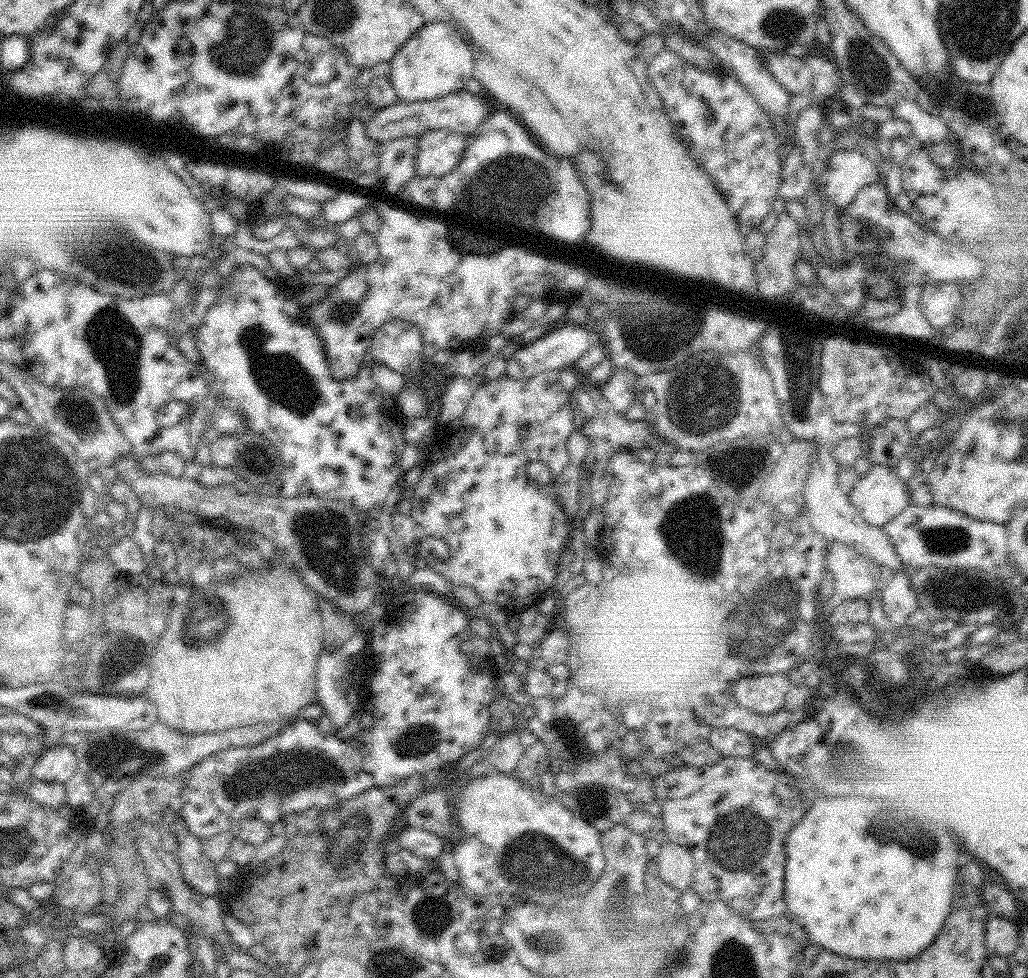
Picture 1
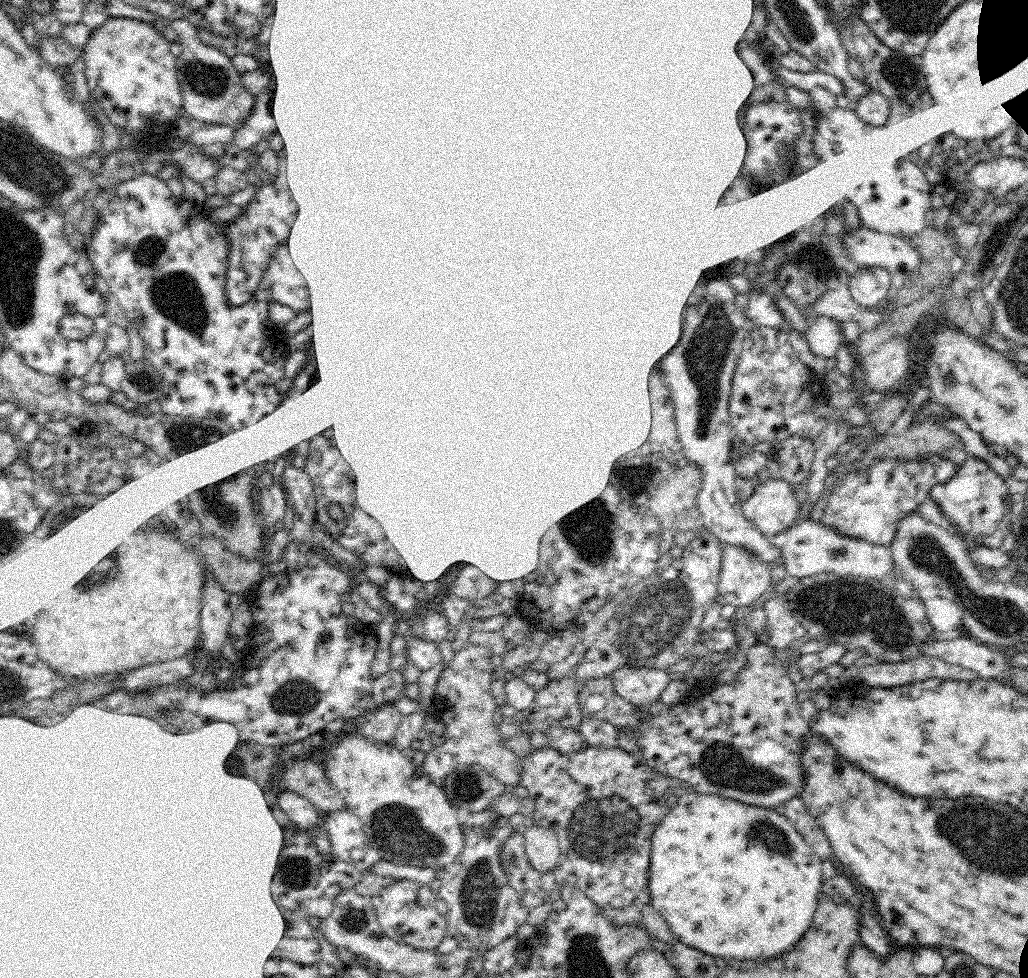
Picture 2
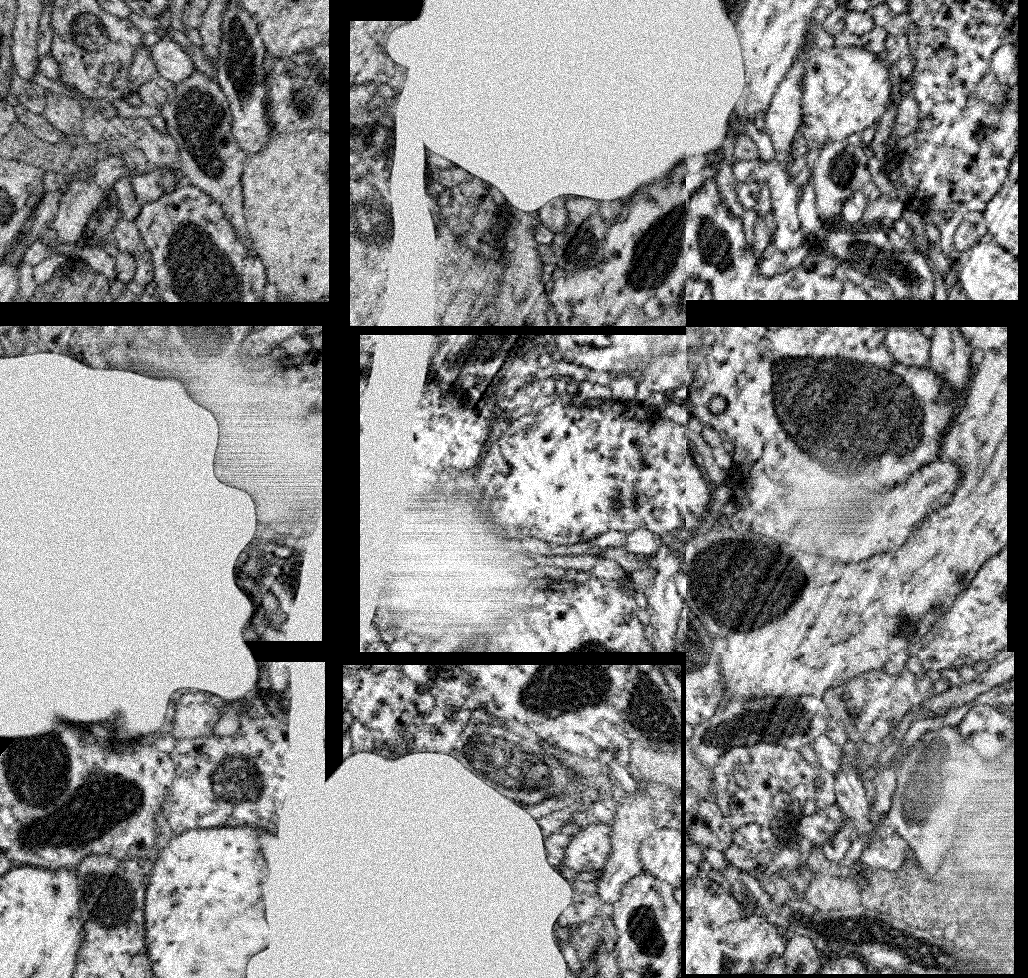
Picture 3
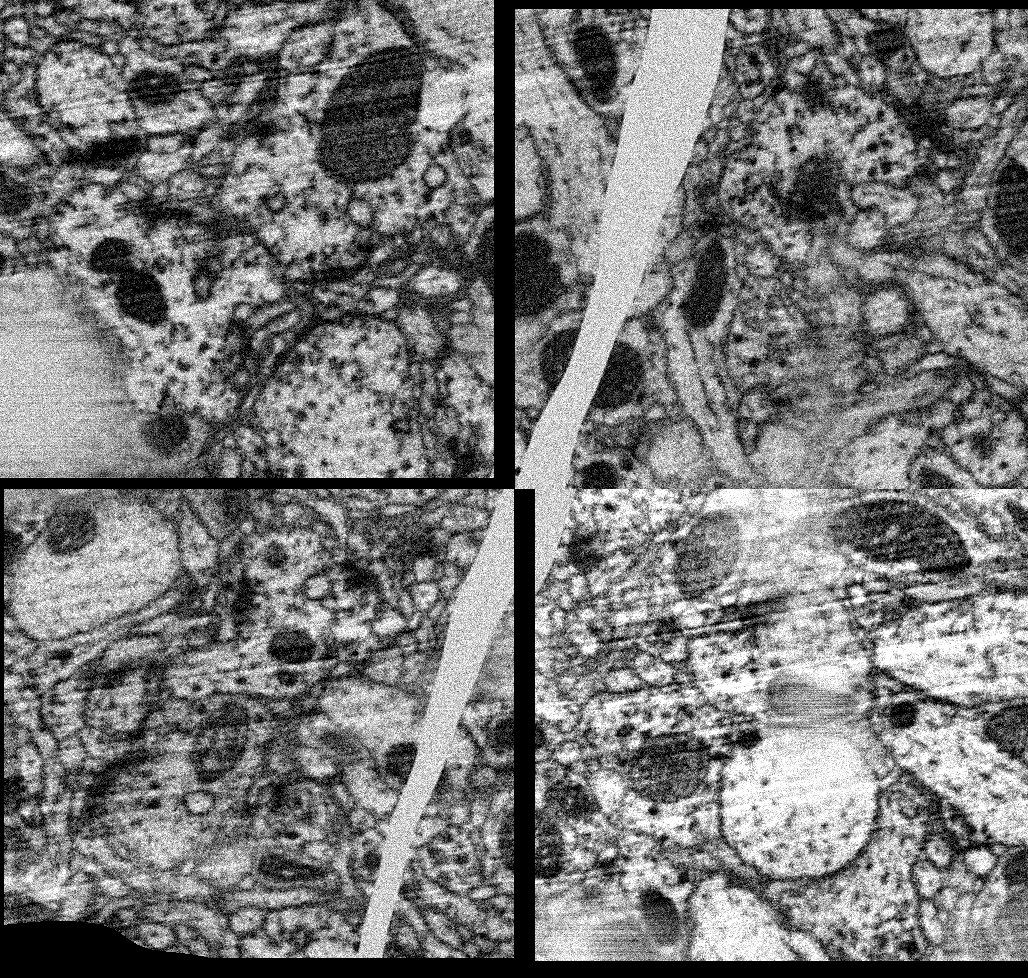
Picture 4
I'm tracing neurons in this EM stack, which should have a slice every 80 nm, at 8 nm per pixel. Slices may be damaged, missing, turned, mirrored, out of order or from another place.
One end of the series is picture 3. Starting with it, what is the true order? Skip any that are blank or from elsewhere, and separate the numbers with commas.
3, 1, 2, 4

